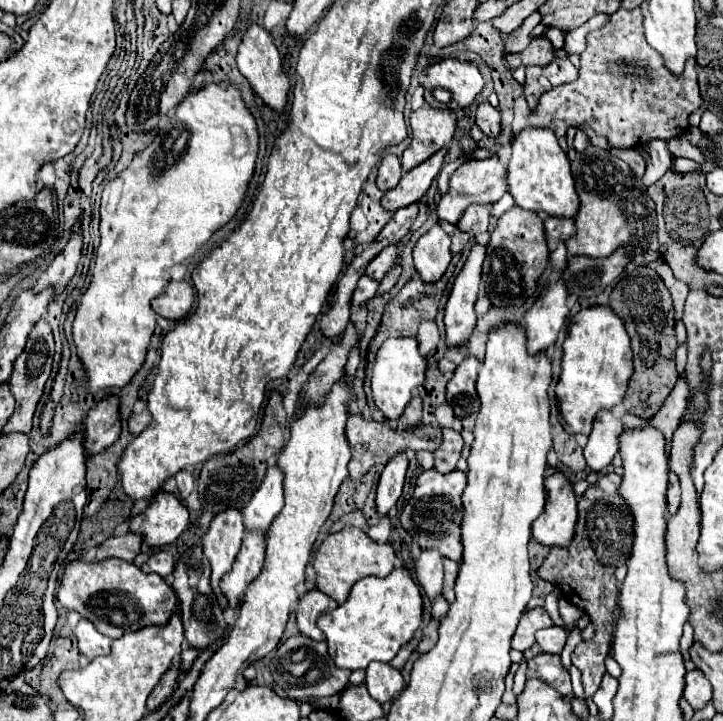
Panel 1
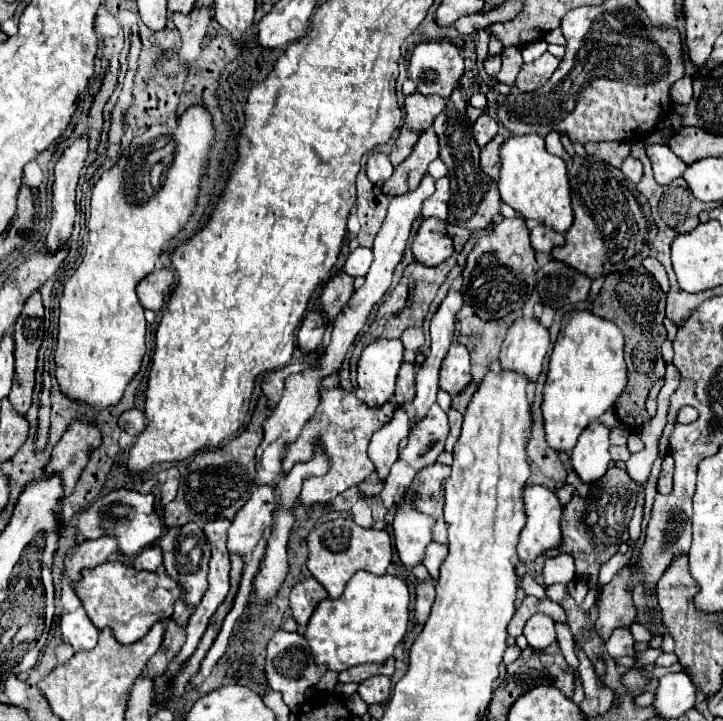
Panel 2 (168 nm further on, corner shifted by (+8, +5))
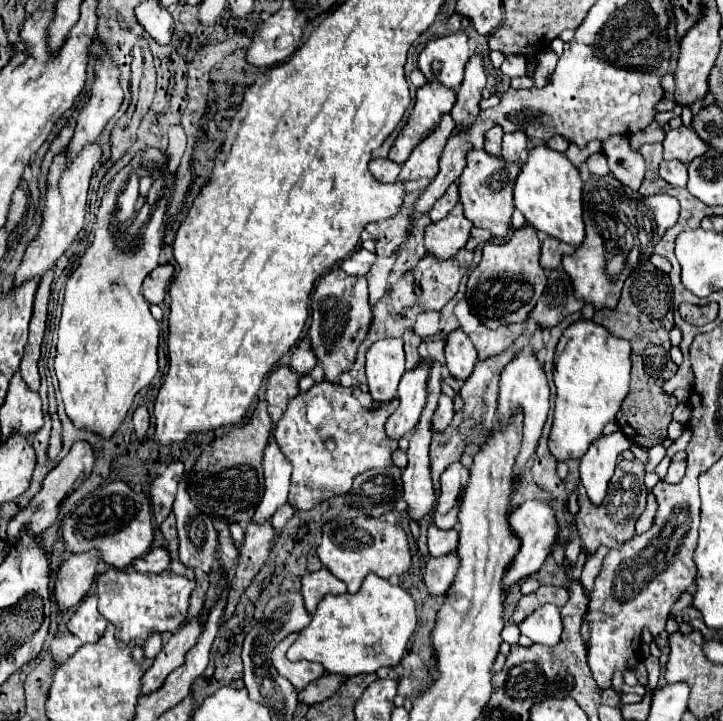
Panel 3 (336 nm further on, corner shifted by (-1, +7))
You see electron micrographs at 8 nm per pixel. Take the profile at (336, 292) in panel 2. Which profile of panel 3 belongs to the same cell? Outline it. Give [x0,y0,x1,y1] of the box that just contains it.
[308,267,372,385]

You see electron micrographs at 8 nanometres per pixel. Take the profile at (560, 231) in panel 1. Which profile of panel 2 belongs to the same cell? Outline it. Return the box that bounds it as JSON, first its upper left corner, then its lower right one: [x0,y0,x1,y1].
[531,225,563,253]

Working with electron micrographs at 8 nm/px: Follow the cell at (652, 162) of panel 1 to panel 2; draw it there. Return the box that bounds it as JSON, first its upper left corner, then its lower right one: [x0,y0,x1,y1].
[621,155,643,183]

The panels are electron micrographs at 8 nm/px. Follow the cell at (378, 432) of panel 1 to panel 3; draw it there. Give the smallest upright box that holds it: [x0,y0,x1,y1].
[274,381,398,509]

